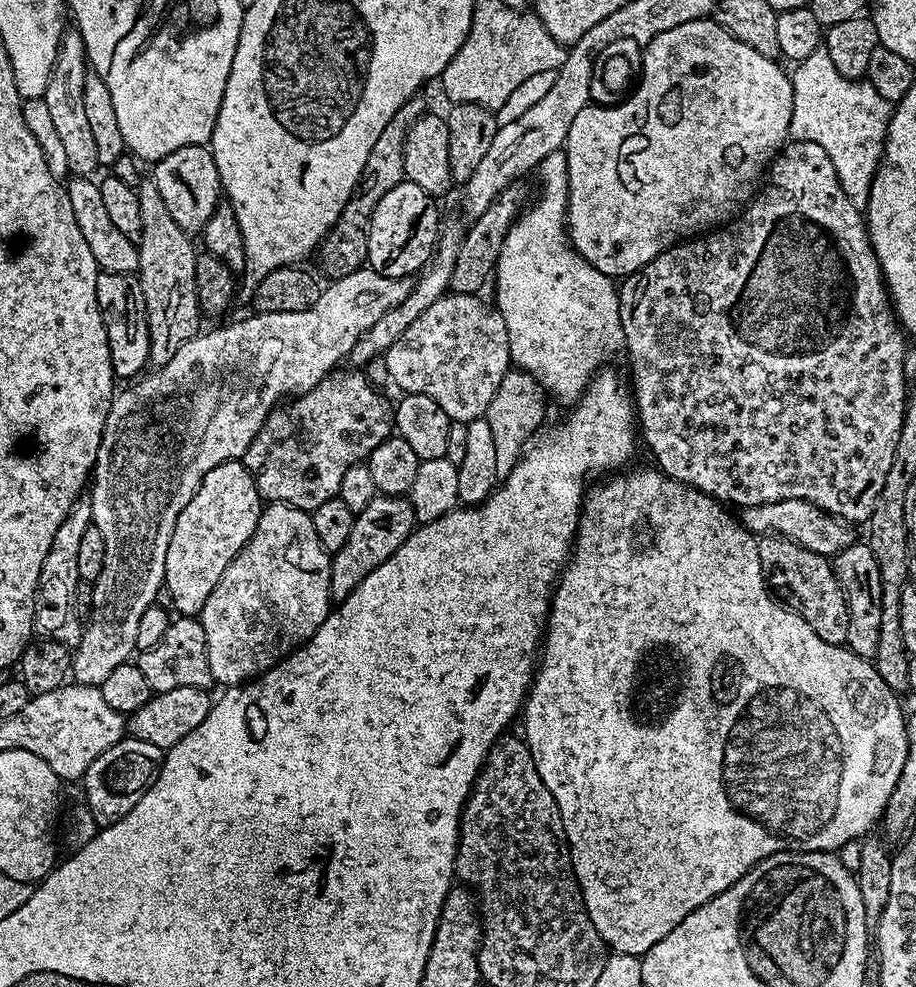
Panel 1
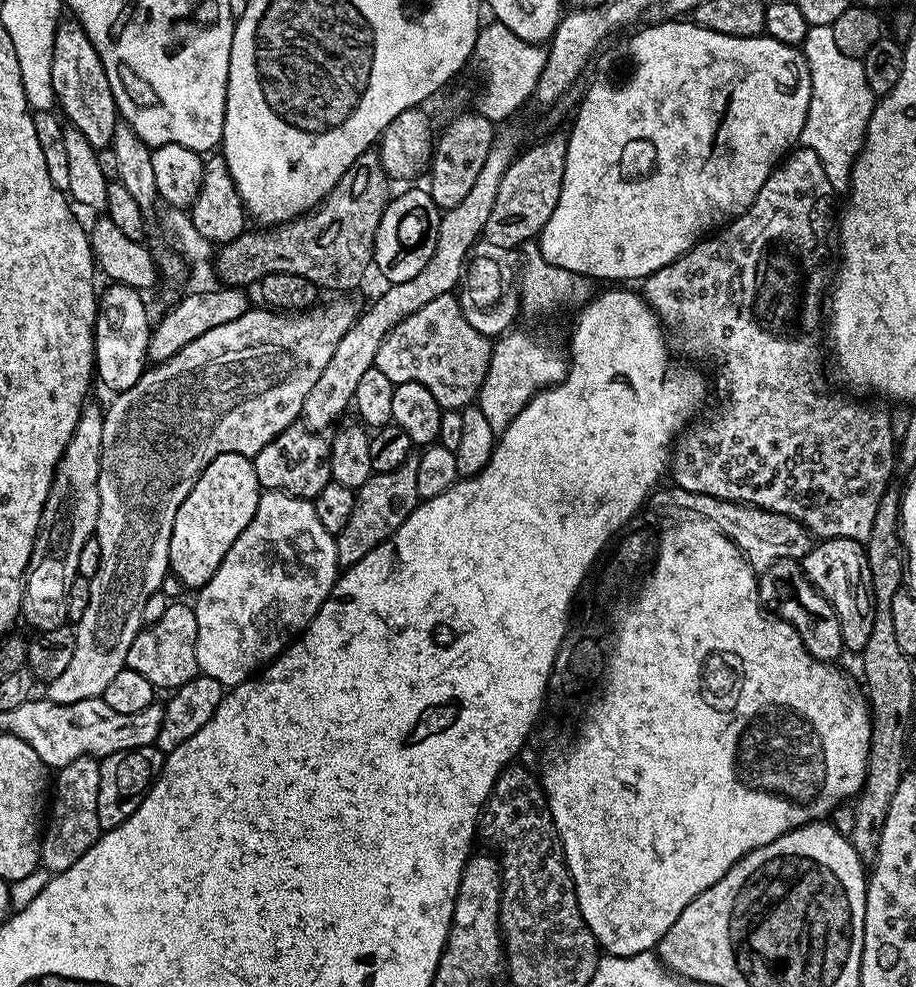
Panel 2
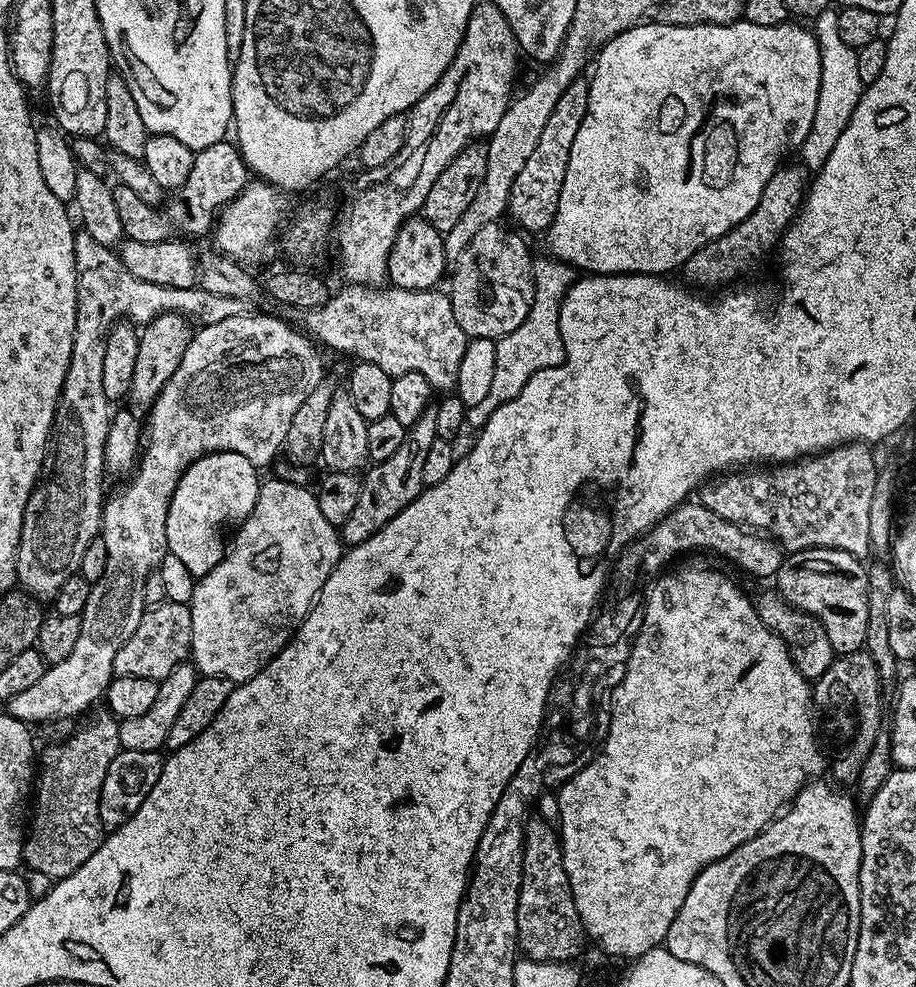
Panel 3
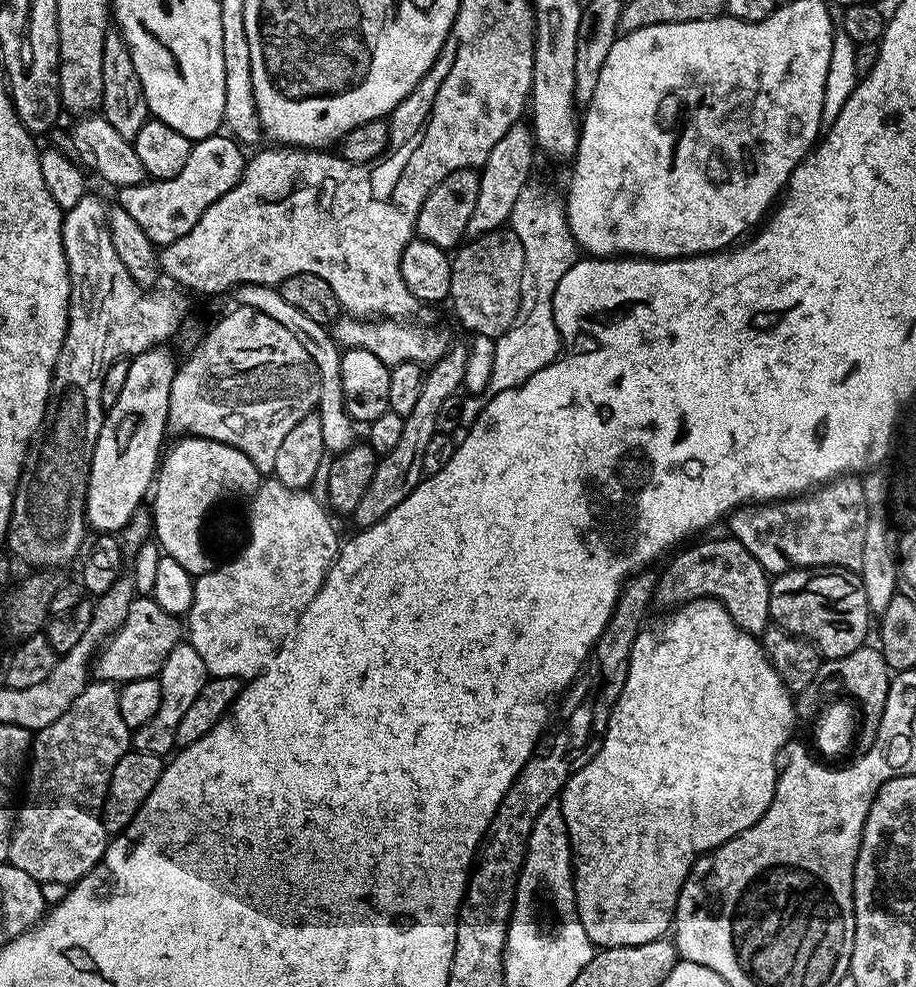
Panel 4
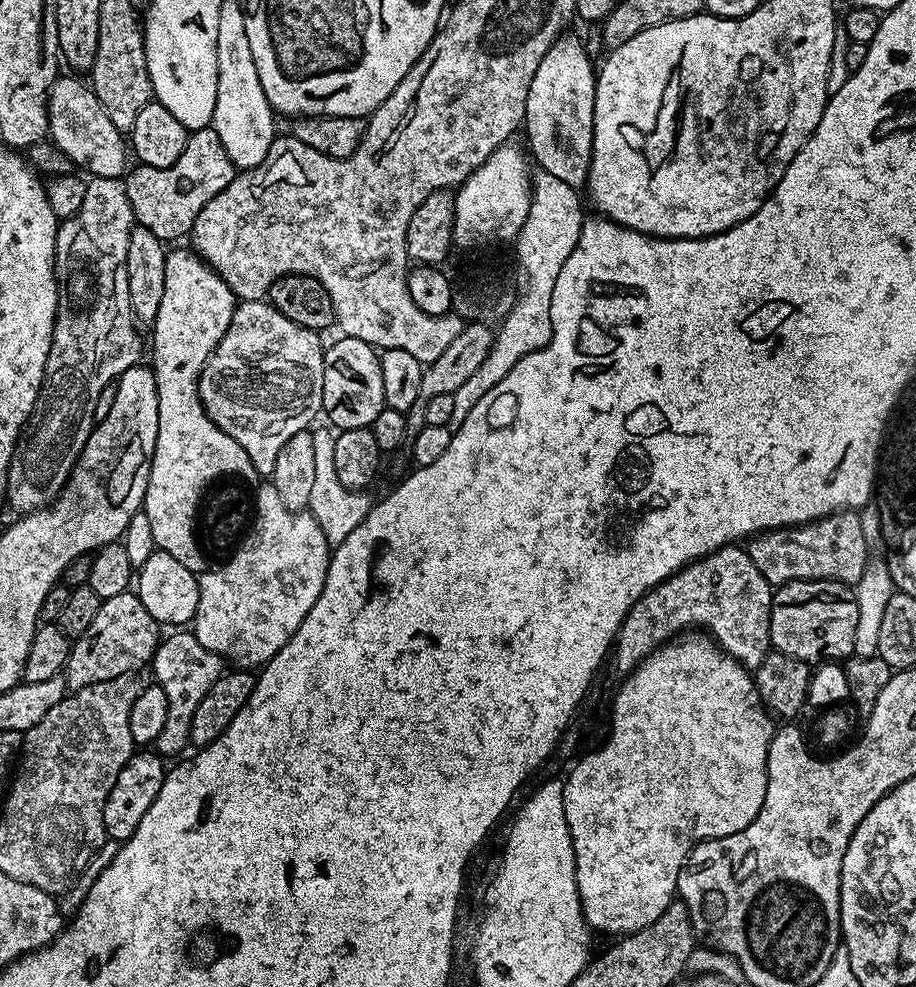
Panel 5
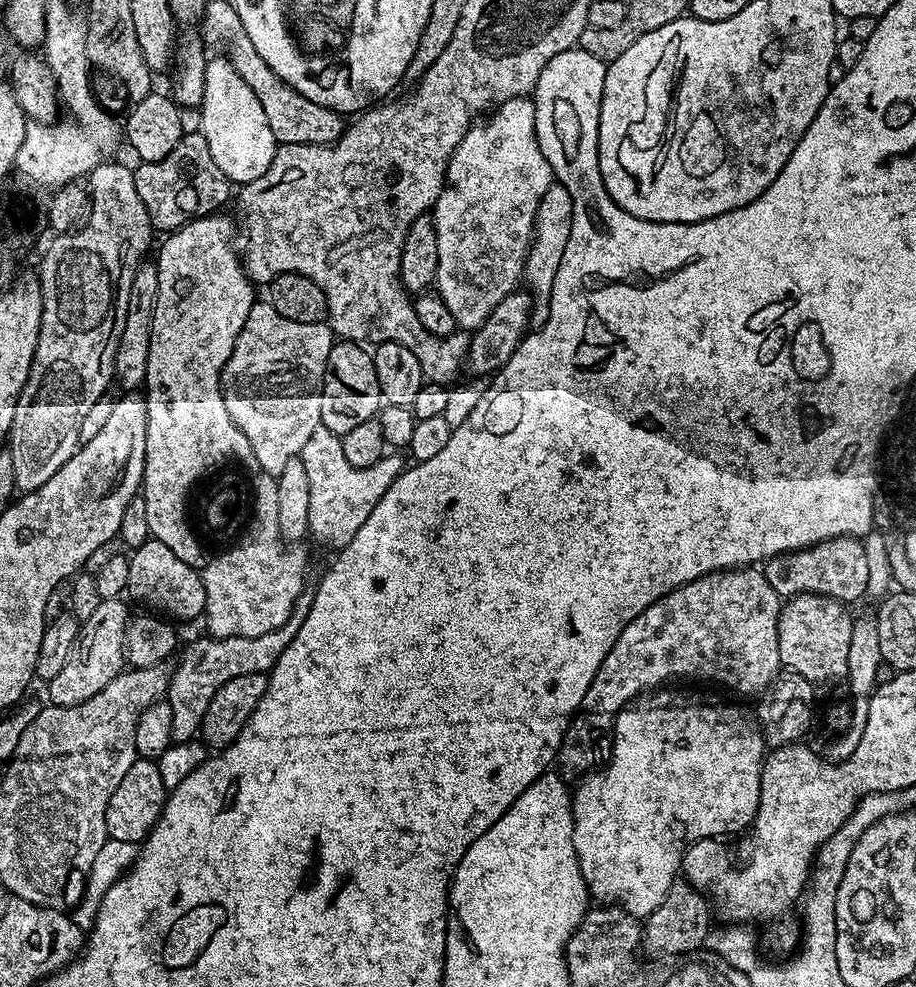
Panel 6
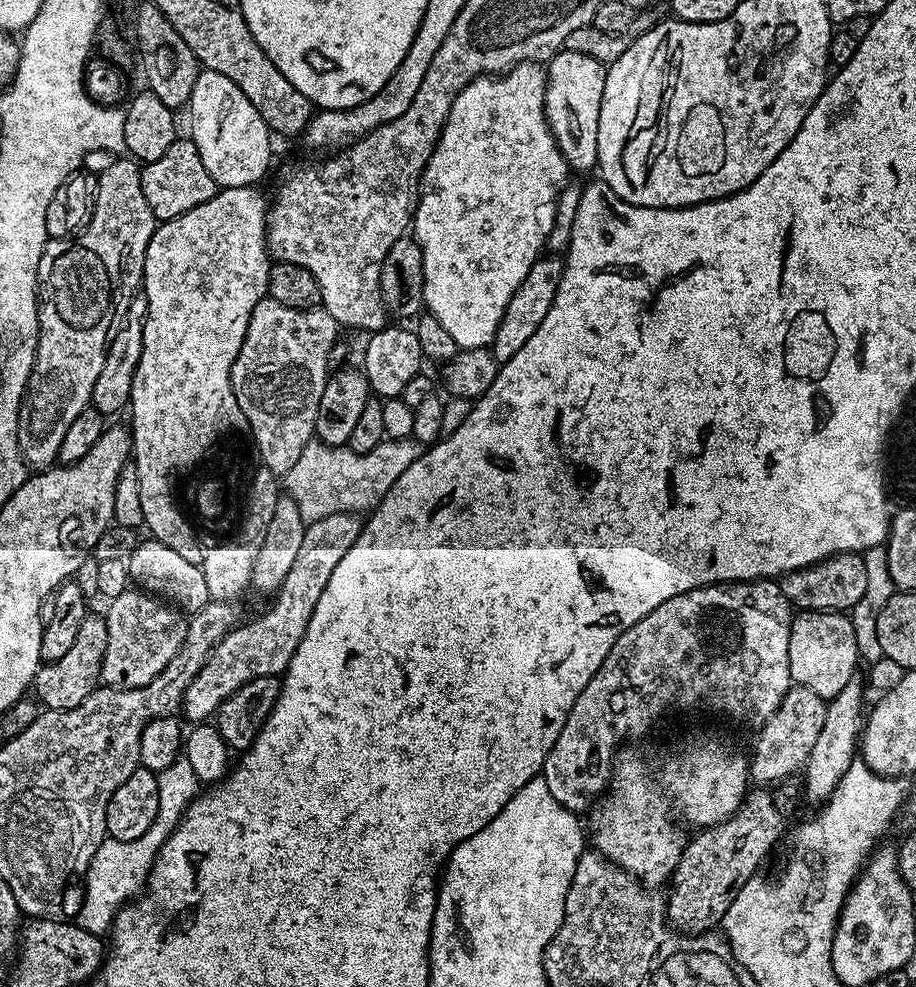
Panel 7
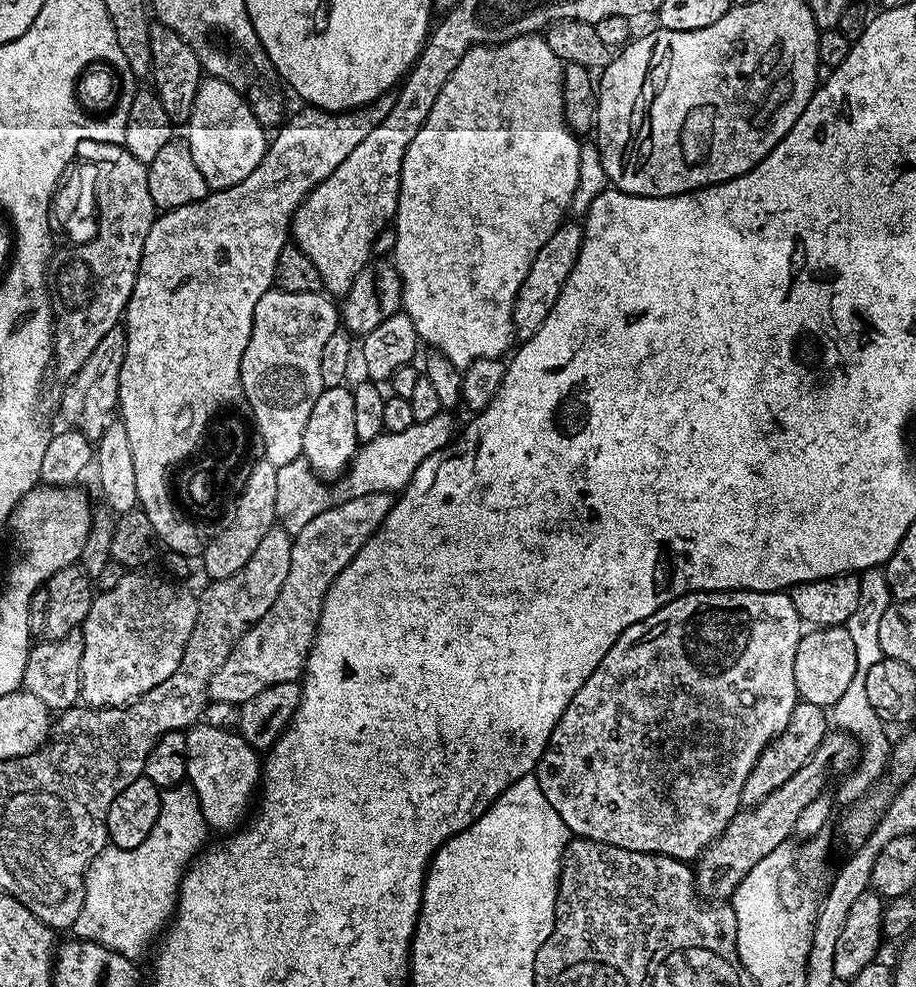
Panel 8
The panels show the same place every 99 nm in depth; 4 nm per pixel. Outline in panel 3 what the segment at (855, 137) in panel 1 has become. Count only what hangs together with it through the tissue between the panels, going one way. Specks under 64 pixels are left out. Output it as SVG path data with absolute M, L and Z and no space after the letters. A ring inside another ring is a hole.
M829 10L815 17L814 31L822 58L822 78L818 86L818 106L814 110L810 134L806 134L804 145L798 149L799 159L809 170L819 170L826 158L830 158L830 150L834 150L838 134L846 130L846 122L850 122L850 114L854 114L854 106L858 106L860 94L866 87L862 79L858 78L857 49L842 42L842 34L838 30L838 11Z

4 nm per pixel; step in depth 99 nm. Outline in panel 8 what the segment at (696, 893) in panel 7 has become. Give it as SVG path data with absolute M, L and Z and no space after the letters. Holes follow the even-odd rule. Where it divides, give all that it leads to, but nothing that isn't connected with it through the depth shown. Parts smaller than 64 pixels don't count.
M843 730L829 731L806 766L797 770L790 782L782 782L782 786L778 786L778 790L774 790L770 798L758 802L758 806L737 812L726 830L722 830L720 837L695 861L696 891L701 897L713 902L727 901L734 890L738 890L738 882L742 882L742 878L746 878L746 874L750 874L750 870L754 870L754 866L758 866L758 862L766 858L766 854L770 854L770 850L793 839L795 822L802 810L825 791L824 783L831 776L843 777L857 760L858 744L852 733Z

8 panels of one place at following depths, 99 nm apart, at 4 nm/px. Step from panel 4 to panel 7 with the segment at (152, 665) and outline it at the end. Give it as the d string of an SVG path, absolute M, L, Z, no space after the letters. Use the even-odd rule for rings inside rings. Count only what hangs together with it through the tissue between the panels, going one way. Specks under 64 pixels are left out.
M89 614L82 622L82 627L78 629L78 638L74 638L74 646L70 646L67 654L53 664L41 663L34 681L35 699L45 709L53 712L70 710L81 704L98 687L100 667L106 654L107 637L104 616Z

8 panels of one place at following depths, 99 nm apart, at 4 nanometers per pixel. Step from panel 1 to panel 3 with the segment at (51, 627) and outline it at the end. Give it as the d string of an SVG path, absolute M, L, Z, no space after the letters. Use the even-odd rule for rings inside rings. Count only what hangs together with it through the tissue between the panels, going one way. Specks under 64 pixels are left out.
M83 230L76 232L76 237L74 238L74 254L76 255L76 329L74 330L74 350L70 358L66 382L64 383L62 394L60 395L60 404L56 407L56 423L52 426L51 443L48 445L47 452L44 453L42 475L40 479L36 481L36 488L32 491L30 498L26 502L26 514L22 522L22 538L18 542L18 554L16 555L16 579L19 587L41 602L52 602L55 600L63 583L71 576L75 576L79 573L82 554L86 554L86 546L90 546L90 542L93 538L101 535L102 532L102 517L106 503L106 491L104 492L104 476L106 477L104 447L106 446L108 425L110 423L110 411L108 412L110 402L106 398L105 391L102 390L102 364L103 358L106 355L107 338L112 328L115 327L121 318L127 318L133 325L143 326L149 324L155 316L161 316L164 312L177 312L180 316L187 316L189 321L196 326L217 324L218 322L226 322L226 318L247 316L253 311L252 307L254 307L253 301L243 300L242 298L226 298L223 294L210 294L210 290L199 286L194 288L171 288L170 286L154 286L154 282L142 282L142 278L134 278L134 274L130 274L130 270L126 270L126 266L113 249L102 246L102 242L96 242L88 232Z

